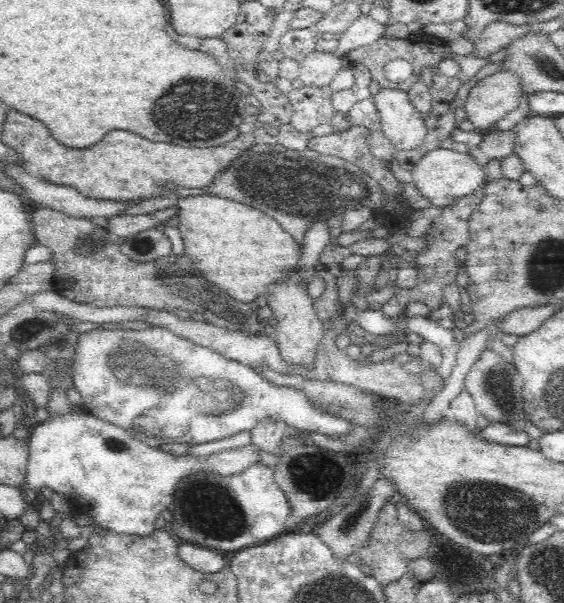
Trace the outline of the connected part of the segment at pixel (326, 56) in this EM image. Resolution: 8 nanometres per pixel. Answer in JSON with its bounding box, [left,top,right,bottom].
[298,50,342,86]

